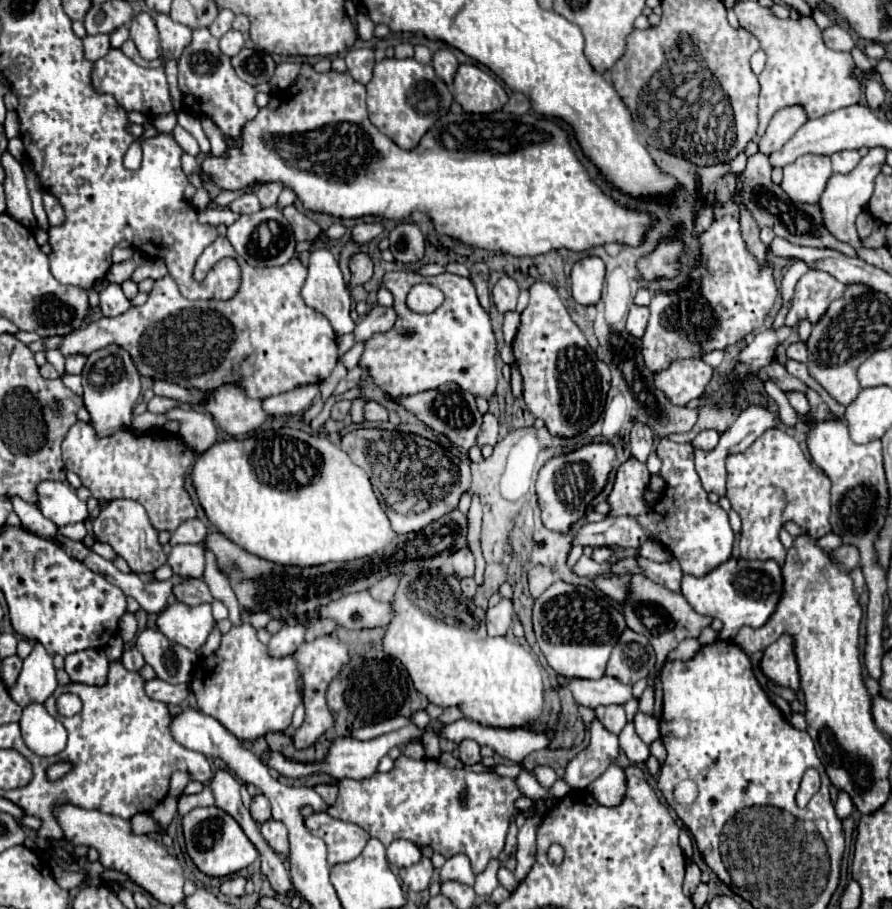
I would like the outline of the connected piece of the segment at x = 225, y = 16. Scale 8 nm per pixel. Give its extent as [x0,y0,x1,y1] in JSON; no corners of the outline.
[210,10,234,38]

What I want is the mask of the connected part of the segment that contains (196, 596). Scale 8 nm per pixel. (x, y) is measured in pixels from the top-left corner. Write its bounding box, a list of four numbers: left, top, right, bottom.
[172,580,214,606]

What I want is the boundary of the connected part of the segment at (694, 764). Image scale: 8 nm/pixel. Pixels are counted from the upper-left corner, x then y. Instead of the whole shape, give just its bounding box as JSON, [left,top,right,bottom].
[658,642,844,884]

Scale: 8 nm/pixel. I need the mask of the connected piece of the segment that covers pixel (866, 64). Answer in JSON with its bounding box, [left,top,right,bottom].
[850,48,874,72]

